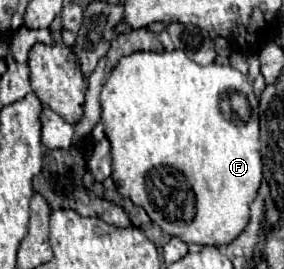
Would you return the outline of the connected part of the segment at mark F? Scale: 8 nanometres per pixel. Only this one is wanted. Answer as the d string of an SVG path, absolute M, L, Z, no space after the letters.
M181 50L135 52L121 58L107 78L101 108L119 192L145 208L163 232L187 244L227 246L245 230L249 206L263 180L263 160L259 152L259 100L239 70L215 62L199 66Z

